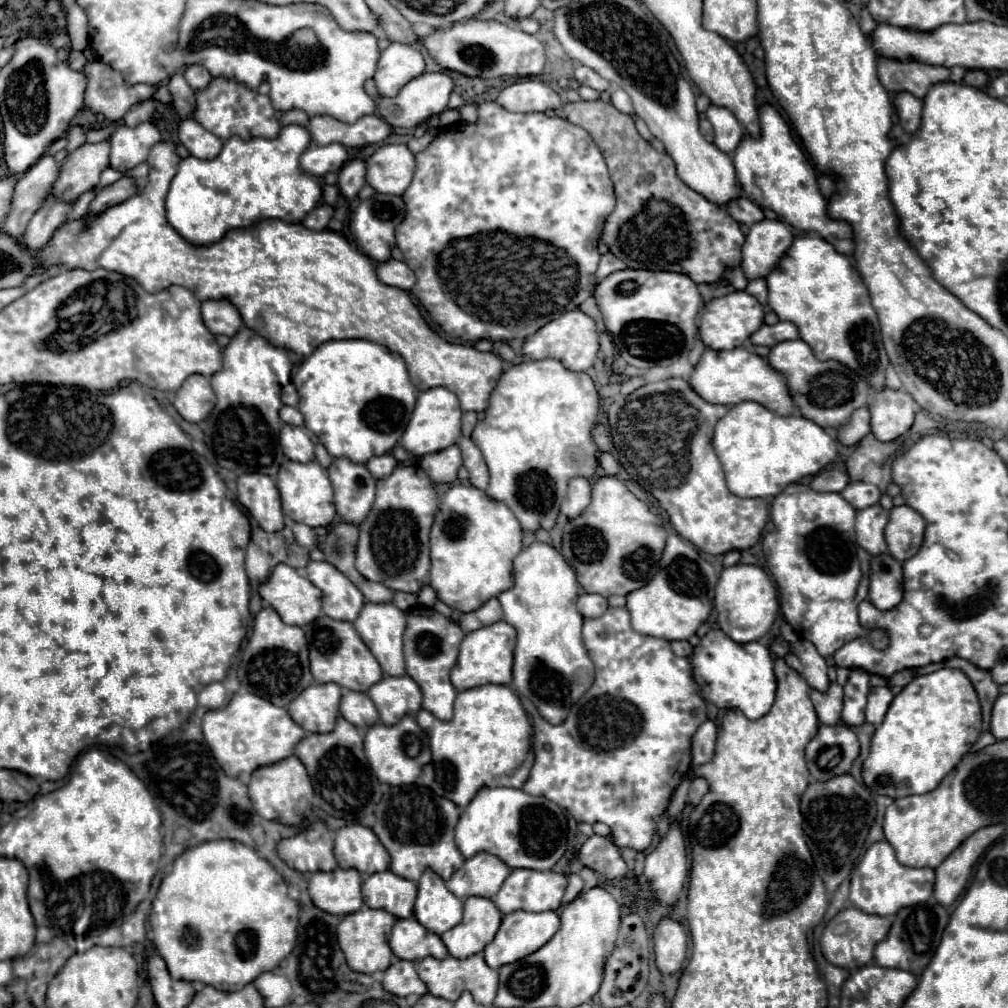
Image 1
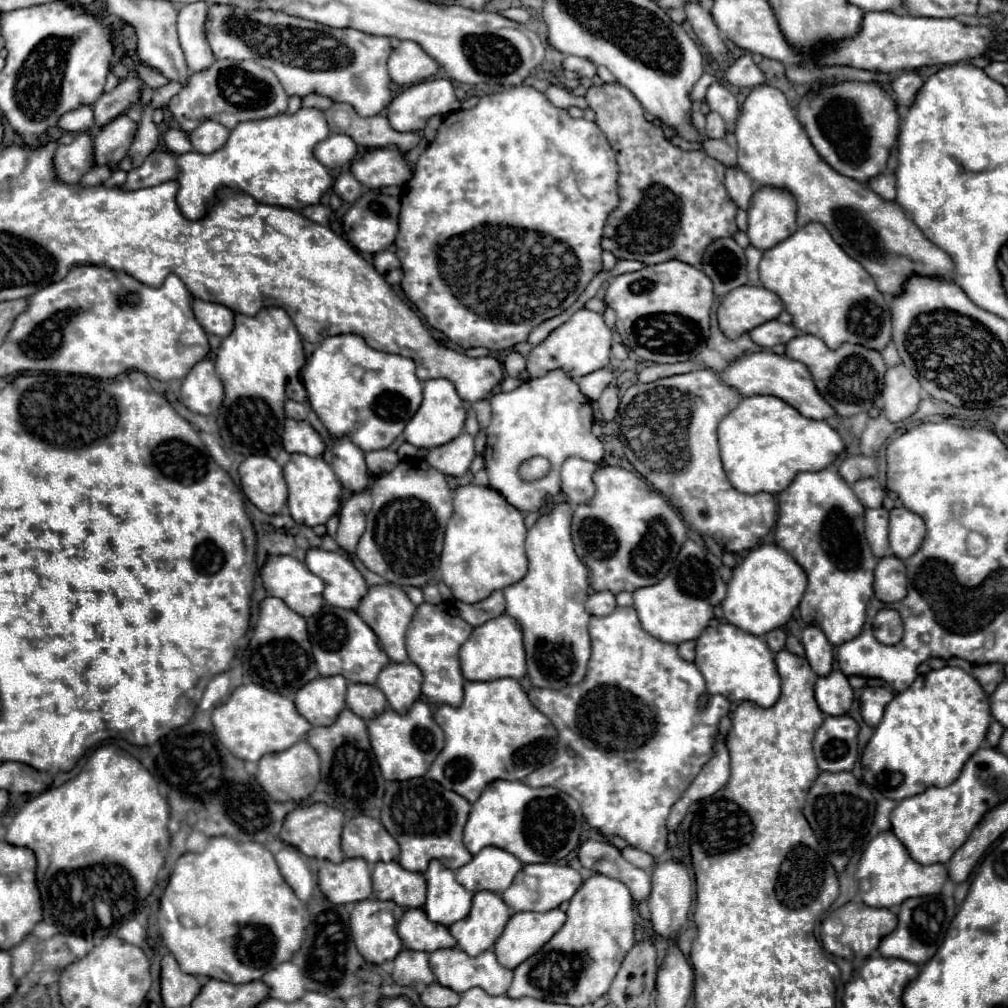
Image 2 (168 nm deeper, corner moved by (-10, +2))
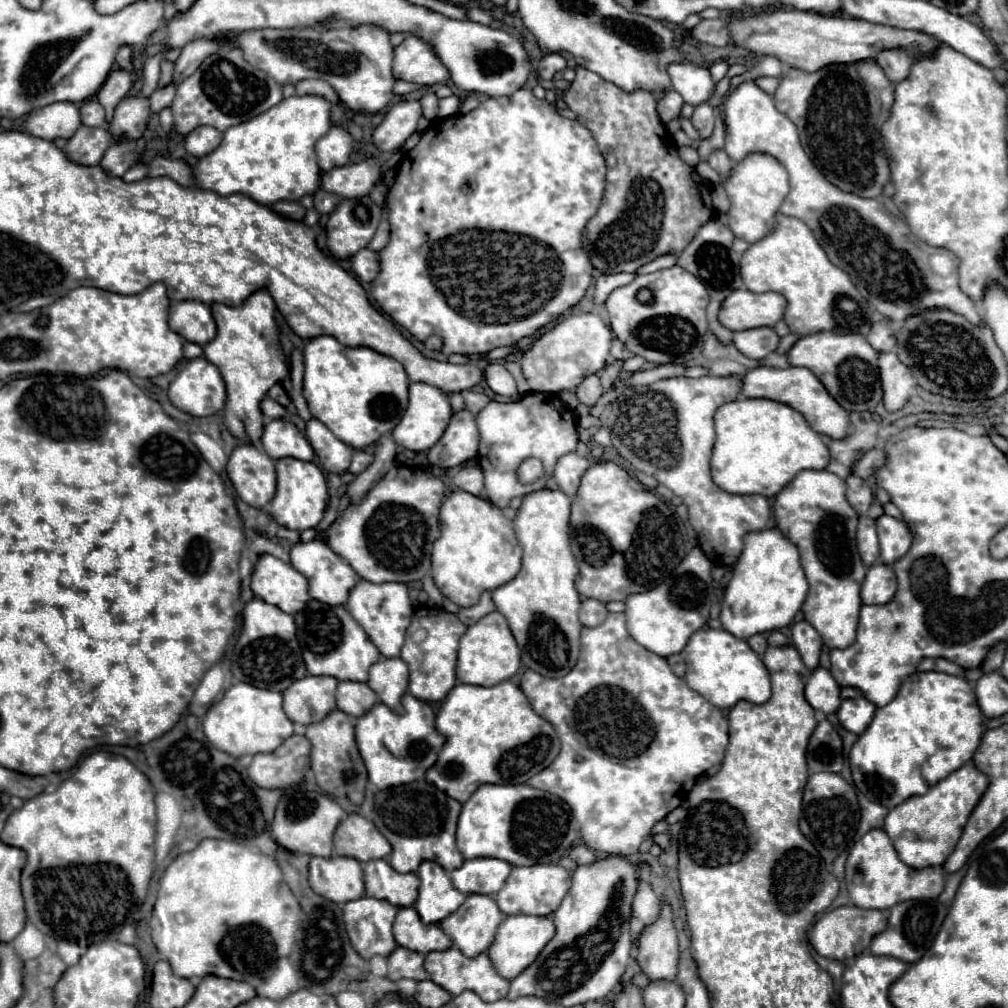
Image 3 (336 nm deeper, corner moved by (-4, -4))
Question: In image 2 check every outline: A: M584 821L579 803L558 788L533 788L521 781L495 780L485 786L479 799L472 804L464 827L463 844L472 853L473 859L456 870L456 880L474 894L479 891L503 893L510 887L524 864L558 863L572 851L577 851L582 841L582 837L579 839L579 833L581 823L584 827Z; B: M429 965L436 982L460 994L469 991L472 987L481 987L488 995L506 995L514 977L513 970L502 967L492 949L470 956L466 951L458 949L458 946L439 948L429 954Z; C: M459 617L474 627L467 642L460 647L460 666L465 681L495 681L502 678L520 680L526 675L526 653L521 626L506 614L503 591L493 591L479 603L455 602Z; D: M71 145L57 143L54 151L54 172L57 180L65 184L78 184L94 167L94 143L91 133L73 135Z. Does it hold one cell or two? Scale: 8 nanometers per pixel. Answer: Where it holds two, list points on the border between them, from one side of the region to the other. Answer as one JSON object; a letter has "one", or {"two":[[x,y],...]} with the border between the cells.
{"A":{"two":[[473,855],[484,846],[498,846],[514,854],[524,863]]},"B":"one","C":{"two":[[505,614],[499,614],[474,627]]},"D":"one"}

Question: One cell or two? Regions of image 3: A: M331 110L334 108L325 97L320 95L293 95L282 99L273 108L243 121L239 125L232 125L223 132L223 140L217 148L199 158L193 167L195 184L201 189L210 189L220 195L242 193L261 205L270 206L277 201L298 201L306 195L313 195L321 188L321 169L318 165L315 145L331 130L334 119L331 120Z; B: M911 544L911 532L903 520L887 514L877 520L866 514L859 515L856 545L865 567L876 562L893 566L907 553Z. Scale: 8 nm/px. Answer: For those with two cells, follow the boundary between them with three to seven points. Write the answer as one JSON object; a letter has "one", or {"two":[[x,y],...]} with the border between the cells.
{"A":"one","B":{"two":[[876,520],[875,530],[879,540],[878,561]]}}

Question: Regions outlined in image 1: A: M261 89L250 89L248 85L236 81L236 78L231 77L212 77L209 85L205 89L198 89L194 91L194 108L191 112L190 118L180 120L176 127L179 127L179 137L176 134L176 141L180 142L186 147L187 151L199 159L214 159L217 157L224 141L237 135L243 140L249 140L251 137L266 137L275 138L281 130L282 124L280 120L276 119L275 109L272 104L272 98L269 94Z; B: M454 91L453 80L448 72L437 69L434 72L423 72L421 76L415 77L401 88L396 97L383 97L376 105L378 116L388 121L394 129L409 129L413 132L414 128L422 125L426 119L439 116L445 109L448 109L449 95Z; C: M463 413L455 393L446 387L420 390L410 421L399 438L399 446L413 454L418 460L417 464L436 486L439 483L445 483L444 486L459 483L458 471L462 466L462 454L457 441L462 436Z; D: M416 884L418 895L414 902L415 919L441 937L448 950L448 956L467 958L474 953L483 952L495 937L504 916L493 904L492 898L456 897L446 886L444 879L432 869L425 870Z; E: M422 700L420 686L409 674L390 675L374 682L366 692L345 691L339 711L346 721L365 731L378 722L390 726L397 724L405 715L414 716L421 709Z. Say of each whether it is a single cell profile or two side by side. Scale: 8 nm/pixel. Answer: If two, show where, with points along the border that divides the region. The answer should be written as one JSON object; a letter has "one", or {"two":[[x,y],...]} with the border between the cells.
{"A":{"two":[[189,118],[193,118],[223,142]]},"B":"one","C":{"two":[[456,444],[450,444],[434,452],[425,453],[418,460]]},"D":{"two":[[464,898],[461,919],[440,936]]},"E":{"two":[[367,692],[368,697],[376,708],[380,721]]}}

